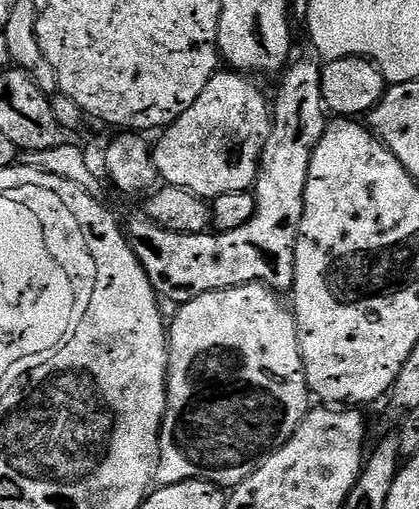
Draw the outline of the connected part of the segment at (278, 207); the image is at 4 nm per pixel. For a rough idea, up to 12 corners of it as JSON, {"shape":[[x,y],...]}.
{"shape":[[323,64],[280,74],[244,227],[128,240],[155,293],[293,290],[308,163],[328,124]]}

